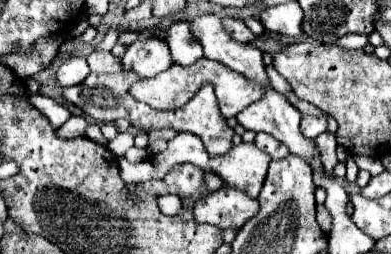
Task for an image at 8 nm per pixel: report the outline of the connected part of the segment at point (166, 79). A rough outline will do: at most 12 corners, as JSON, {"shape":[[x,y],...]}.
{"shape":[[201,59],[141,79],[131,93],[155,109],[181,109],[213,83],[221,115],[263,95],[247,77]]}

